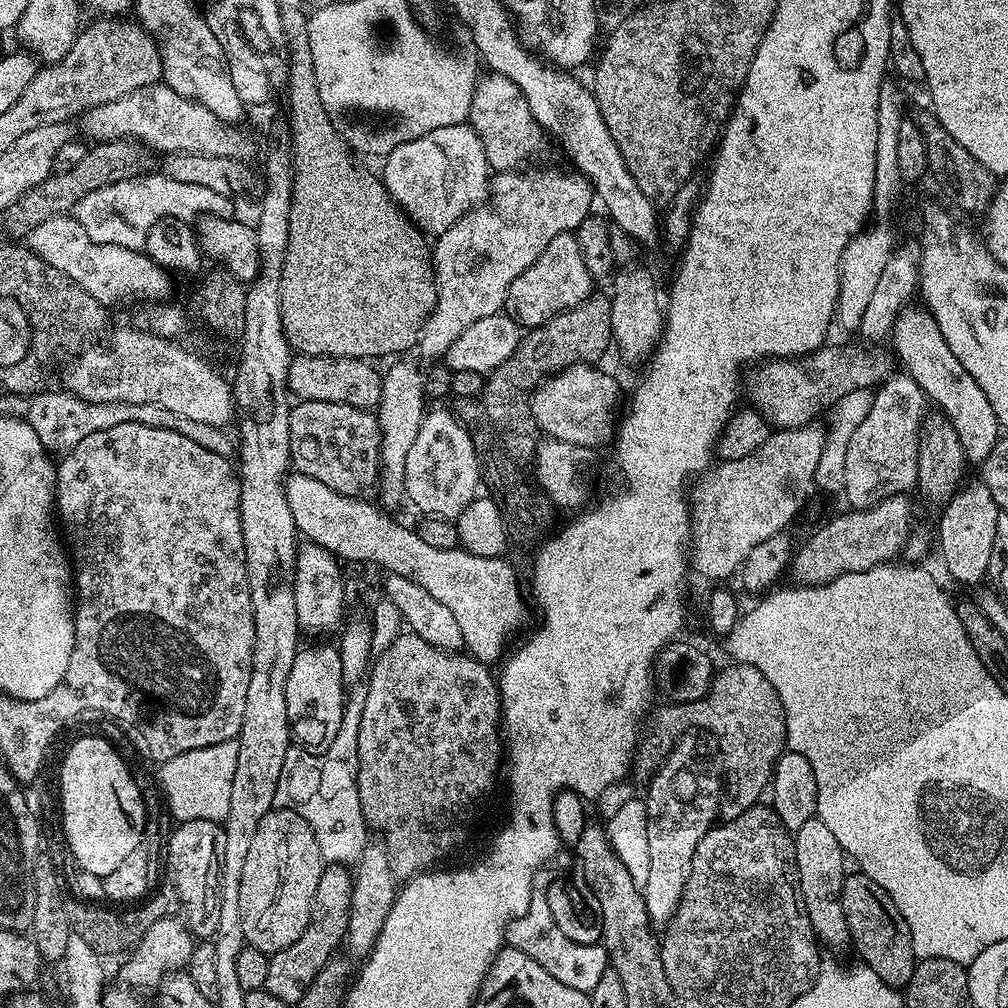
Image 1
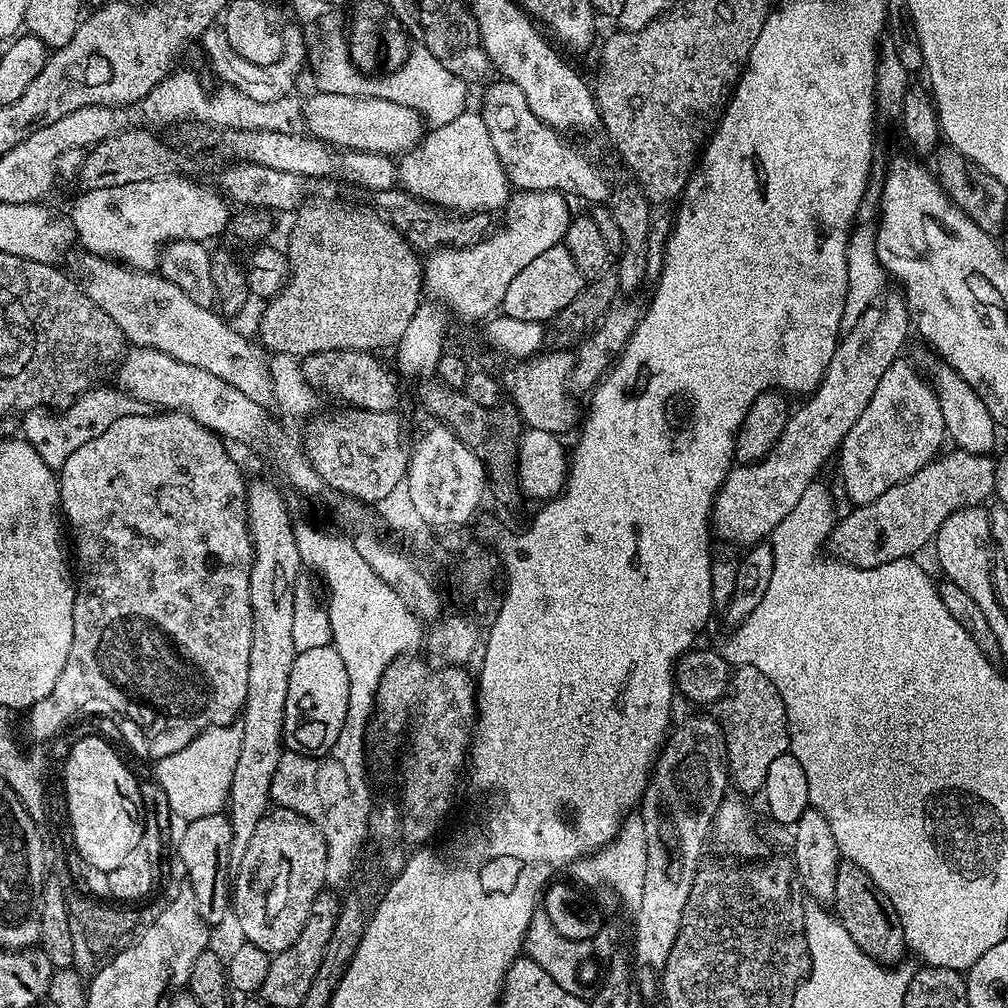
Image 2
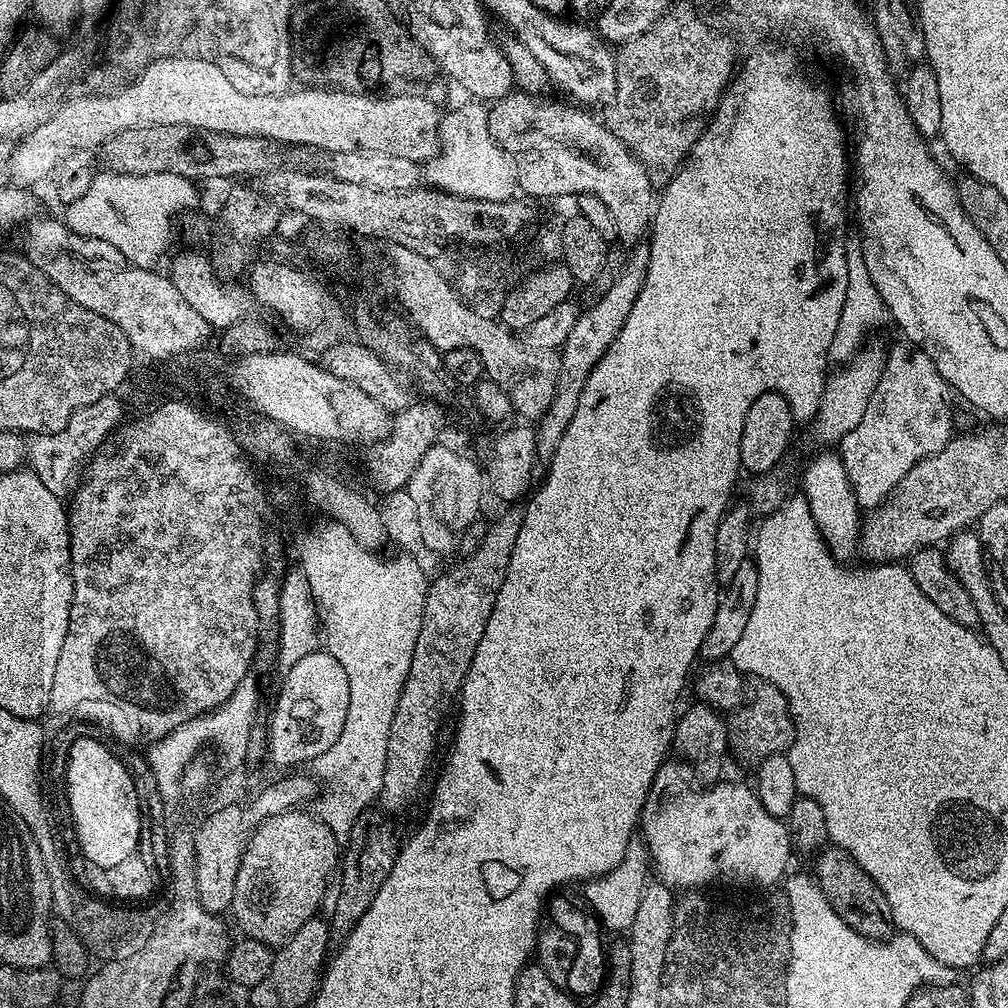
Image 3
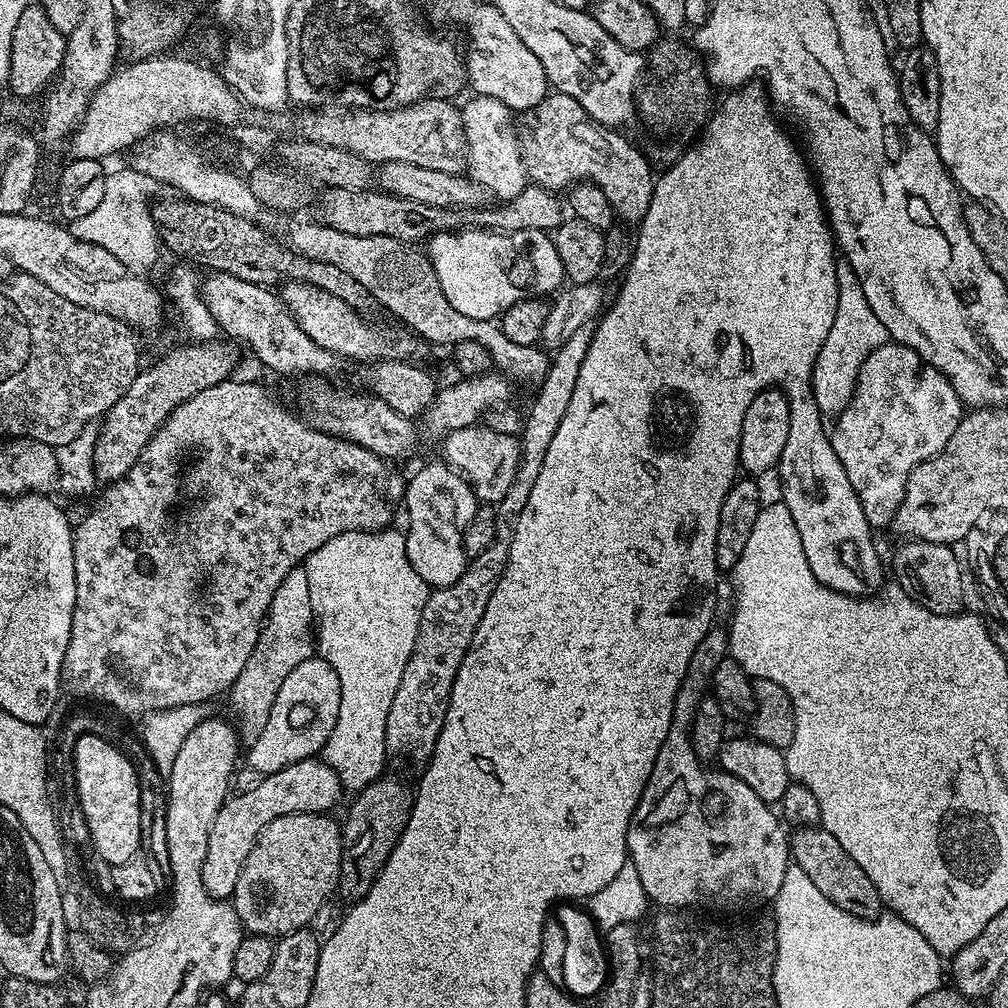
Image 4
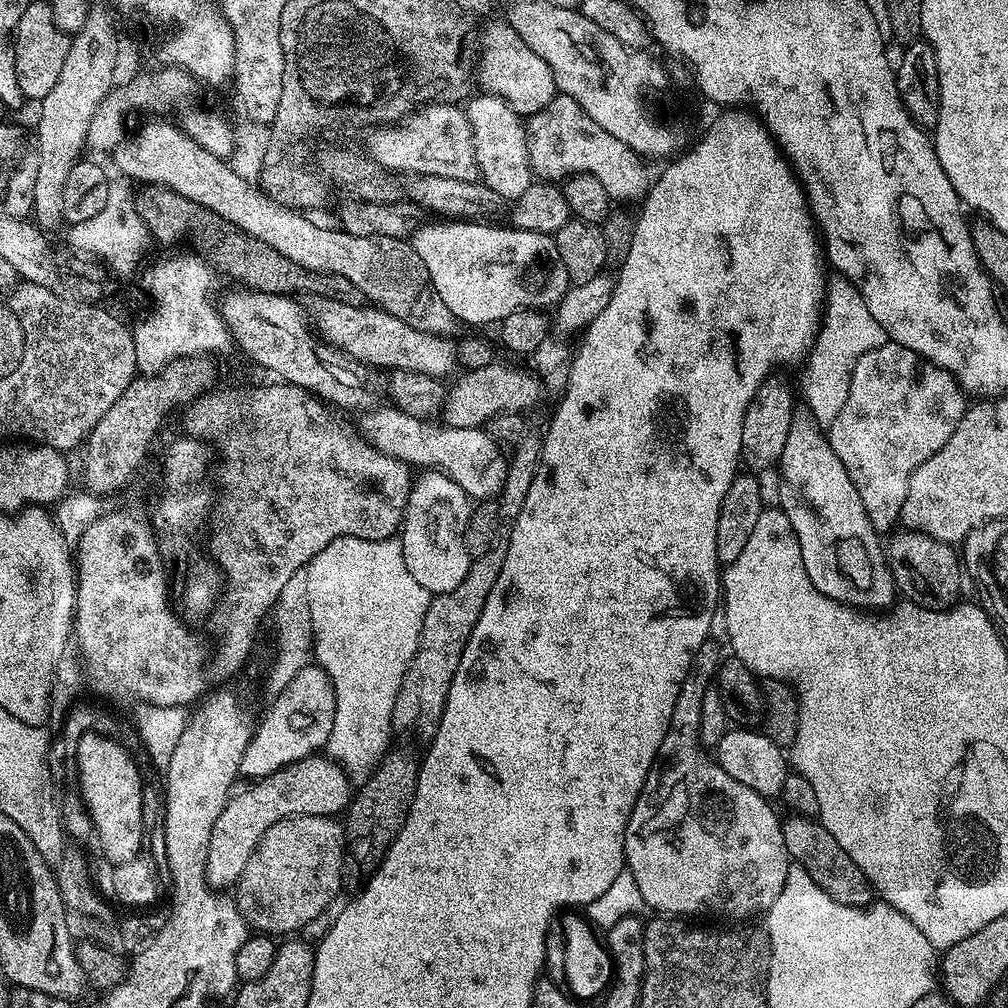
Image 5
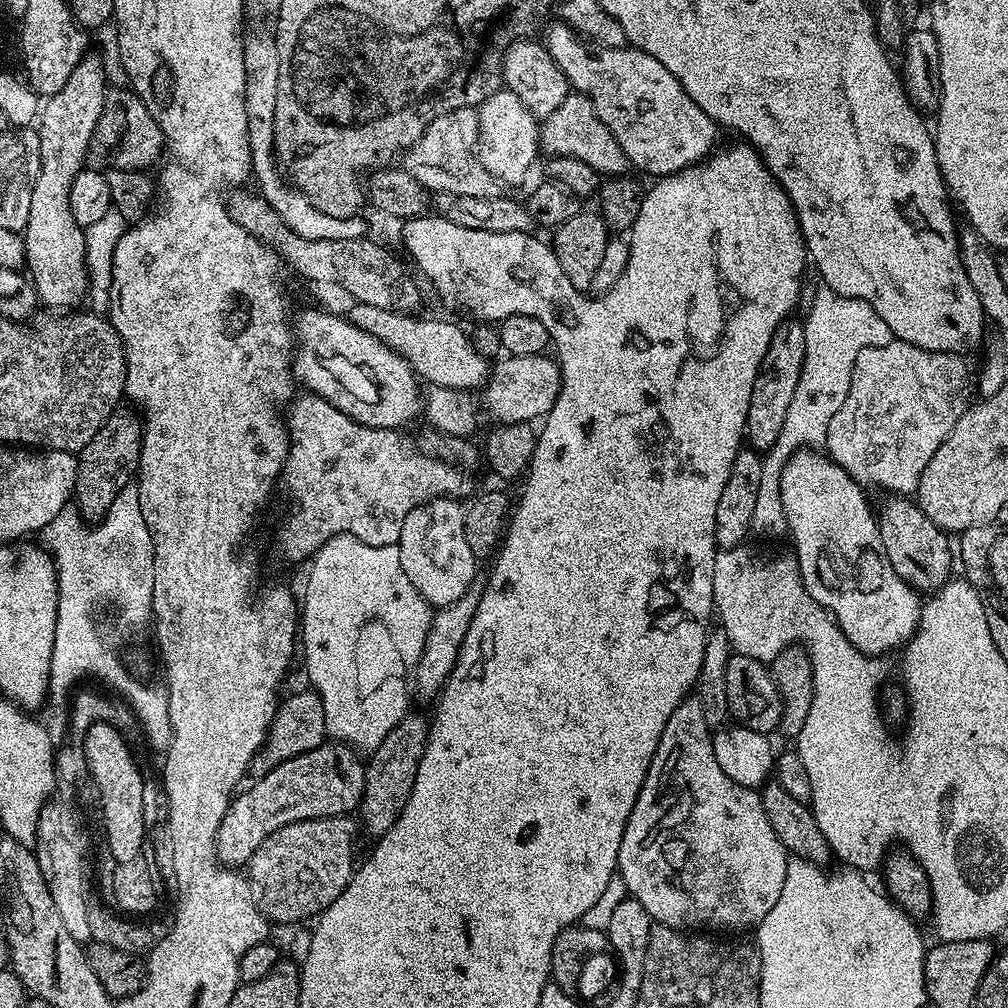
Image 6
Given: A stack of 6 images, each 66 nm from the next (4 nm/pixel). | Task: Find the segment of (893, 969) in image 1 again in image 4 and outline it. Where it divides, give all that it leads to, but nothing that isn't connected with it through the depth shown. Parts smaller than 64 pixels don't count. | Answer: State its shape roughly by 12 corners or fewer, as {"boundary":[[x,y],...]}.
{"boundary":[[822,826],[796,828],[790,856],[834,906],[881,911],[874,882]]}

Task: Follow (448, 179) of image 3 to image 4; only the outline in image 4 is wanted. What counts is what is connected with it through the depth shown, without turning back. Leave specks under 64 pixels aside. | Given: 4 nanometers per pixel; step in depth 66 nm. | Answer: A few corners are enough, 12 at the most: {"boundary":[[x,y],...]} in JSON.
{"boundary":[[498,98],[462,108],[467,171],[497,201],[530,181]]}

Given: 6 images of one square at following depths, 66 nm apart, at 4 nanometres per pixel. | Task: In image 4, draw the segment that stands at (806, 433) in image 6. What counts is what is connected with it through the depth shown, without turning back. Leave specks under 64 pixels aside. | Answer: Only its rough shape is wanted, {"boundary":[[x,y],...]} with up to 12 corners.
{"boundary":[[852,271],[812,371],[828,418],[847,408],[862,362],[890,340]]}

